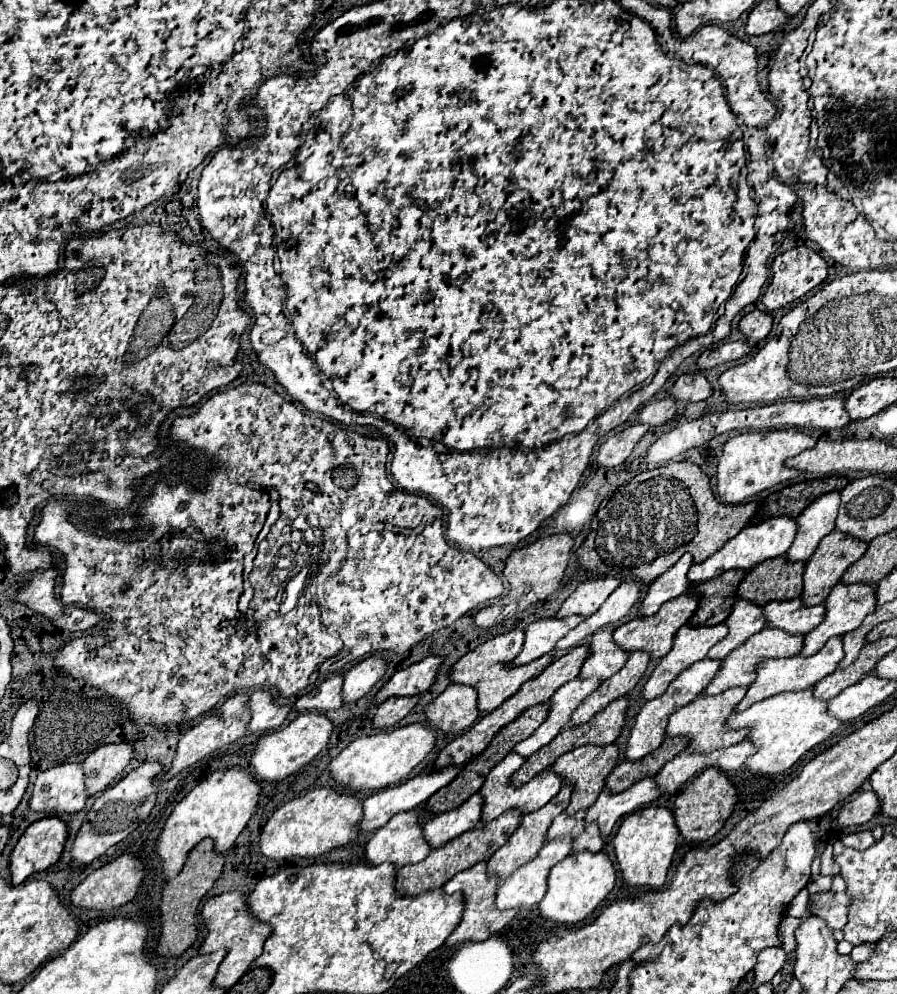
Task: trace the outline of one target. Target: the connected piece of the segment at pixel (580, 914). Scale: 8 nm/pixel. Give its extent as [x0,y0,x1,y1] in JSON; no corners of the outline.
[539,851,615,923]

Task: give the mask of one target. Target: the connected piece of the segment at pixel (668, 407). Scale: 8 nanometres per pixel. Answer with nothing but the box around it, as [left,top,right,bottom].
[639,399,677,427]

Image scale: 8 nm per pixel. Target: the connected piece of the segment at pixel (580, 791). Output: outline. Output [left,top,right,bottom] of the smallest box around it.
[551,745,619,813]

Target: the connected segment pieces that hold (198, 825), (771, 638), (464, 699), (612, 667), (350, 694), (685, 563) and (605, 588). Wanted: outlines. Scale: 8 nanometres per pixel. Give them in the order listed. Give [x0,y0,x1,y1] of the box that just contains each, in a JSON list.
[[157,767,261,879],[701,627,805,695],[425,685,479,733],[579,627,629,679],[343,653,387,703],[639,553,693,615],[557,577,621,617]]

